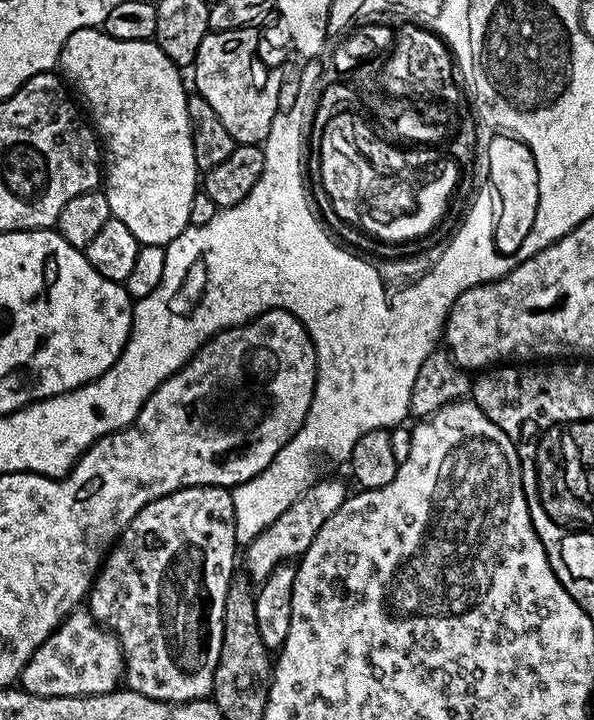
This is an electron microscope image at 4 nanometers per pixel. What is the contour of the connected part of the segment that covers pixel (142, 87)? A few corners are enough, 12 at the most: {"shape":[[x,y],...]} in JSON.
{"shape":[[83,28],[102,191],[141,245],[189,227],[189,93],[152,40]]}

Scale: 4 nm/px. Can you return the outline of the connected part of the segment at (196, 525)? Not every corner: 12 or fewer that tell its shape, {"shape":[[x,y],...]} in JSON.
{"shape":[[234,498],[138,510],[86,597],[146,698],[211,697]]}

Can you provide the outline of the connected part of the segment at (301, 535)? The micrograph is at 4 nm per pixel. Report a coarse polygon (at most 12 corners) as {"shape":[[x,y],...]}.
{"shape":[[317,479],[243,549],[247,579],[310,550],[350,489]]}

